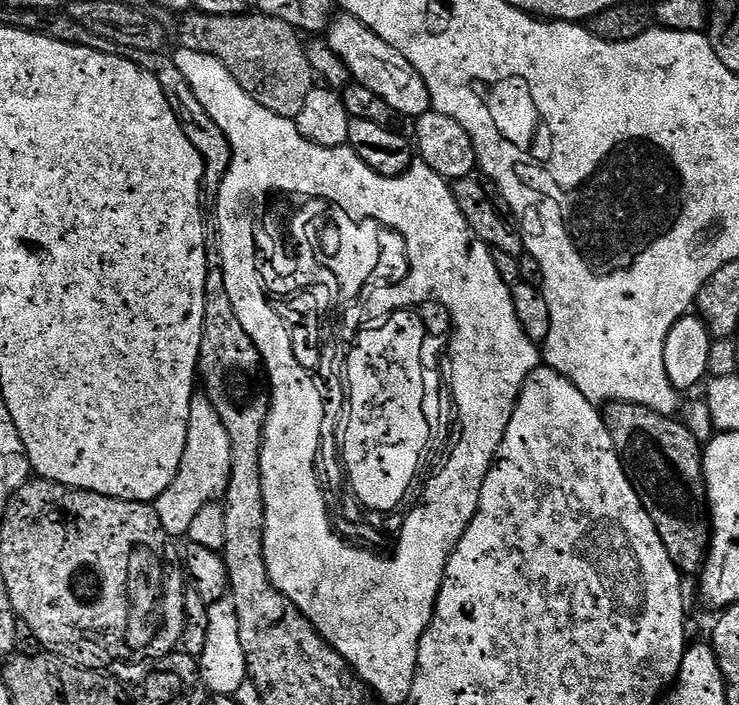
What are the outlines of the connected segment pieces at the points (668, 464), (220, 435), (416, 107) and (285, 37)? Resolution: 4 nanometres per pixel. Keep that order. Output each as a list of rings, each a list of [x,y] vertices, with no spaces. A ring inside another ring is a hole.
[[[614,400],[603,409],[602,415],[606,430],[610,430],[610,438],[620,456],[624,472],[635,486],[642,506],[652,516],[654,526],[658,530],[658,538],[662,538],[662,546],[666,546],[666,554],[670,554],[674,566],[680,573],[699,573],[708,558],[708,549],[712,543],[702,444],[679,419],[663,416],[641,404]]]
[[[193,395],[190,402],[190,422],[186,430],[186,450],[182,450],[178,474],[174,474],[174,482],[170,482],[168,489],[154,501],[162,530],[166,530],[172,538],[187,537],[190,522],[194,522],[194,517],[202,511],[202,506],[223,501],[228,492],[231,473],[230,434],[226,434],[226,426],[212,403],[211,396]]]
[[[333,15],[326,29],[326,39],[334,52],[346,62],[349,77],[355,83],[374,90],[378,98],[386,98],[386,102],[390,102],[390,106],[394,106],[401,117],[415,118],[432,108],[430,90],[426,90],[426,82],[418,74],[416,67],[393,44],[371,32],[357,16]]]
[[[189,11],[188,16],[180,24],[179,47],[189,48],[202,54],[210,54],[218,58],[230,70],[230,74],[258,103],[264,104],[266,110],[270,110],[279,116],[295,118],[302,114],[302,106],[306,103],[306,94],[314,86],[314,73],[308,61],[308,49],[301,33],[291,28],[286,22],[282,22],[273,16],[263,14],[253,15],[253,20],[247,20],[247,15],[239,16],[211,16],[205,12]]]

